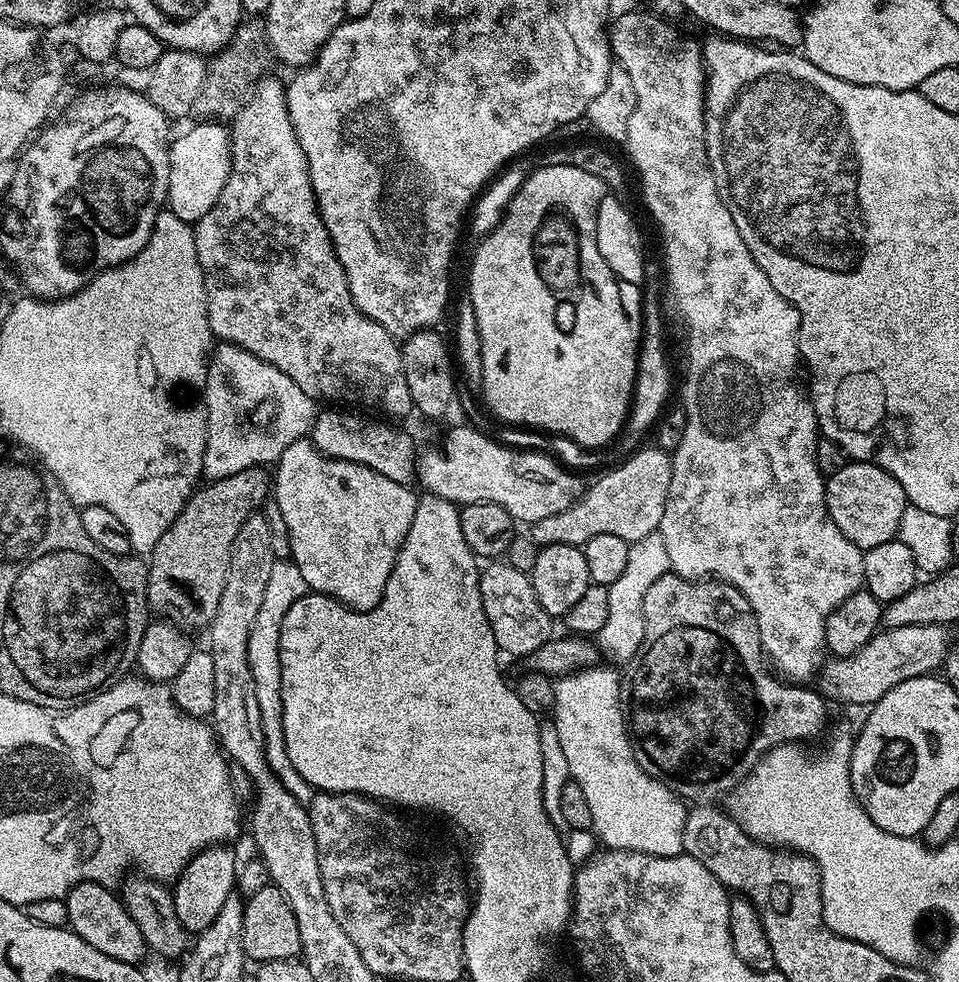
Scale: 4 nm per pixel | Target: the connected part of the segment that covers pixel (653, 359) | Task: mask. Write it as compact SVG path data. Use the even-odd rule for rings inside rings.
M646 258L643 262L643 280L641 317L641 342L639 362L636 364L635 386L632 391L632 402L629 405L628 417L624 422L615 448L621 456L629 455L637 451L646 432L655 427L663 415L671 392L674 392L674 380L672 384L672 368L666 352L666 338L664 336L664 318L662 316L662 290L664 291L664 267L659 260Z

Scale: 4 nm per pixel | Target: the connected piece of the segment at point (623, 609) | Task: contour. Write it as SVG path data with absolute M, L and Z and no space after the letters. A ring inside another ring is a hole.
M654 531L646 538L633 540L629 543L630 555L626 561L624 573L619 576L618 582L608 585L610 594L610 611L606 617L606 626L598 633L598 648L617 665L627 665L636 651L642 646L644 637L644 603L646 592L658 578L662 578L670 570L670 554L666 554L666 542L662 542L659 531Z

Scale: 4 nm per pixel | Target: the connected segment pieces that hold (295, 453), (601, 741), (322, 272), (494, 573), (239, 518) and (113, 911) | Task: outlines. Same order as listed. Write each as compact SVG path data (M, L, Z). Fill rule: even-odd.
M301 438L295 440L286 450L282 450L279 460L274 465L274 502L278 510L282 510L282 518L286 518L288 537L290 538L291 560L302 570L302 578L306 578L309 589L313 593L322 596L332 596L339 604L345 604L347 608L354 608L357 612L369 612L382 598L386 590L386 582L390 578L390 570L396 561L396 555L404 547L404 539L410 530L410 522L414 522L414 510L416 509L417 493L412 493L404 482L392 482L377 470L369 466L360 465L358 462L334 460L324 456L312 443L311 439Z
M593 666L582 668L561 676L552 685L554 702L550 716L556 719L540 720L540 741L542 742L542 790L544 809L550 822L560 826L562 818L562 786L571 779L582 786L582 794L590 806L591 831L601 840L605 849L617 848L641 852L647 856L679 856L684 846L684 824L688 820L686 804L676 793L671 792L662 780L654 779L634 758L629 733L626 731L626 712L620 709L620 676L617 669Z
M269 74L261 78L257 84L252 85L248 101L242 106L242 110L238 110L238 114L230 122L230 135L232 138L230 178L226 178L226 186L222 186L222 194L218 194L218 202L214 202L210 214L203 216L194 225L196 245L198 246L198 262L202 266L202 274L206 282L208 317L213 337L225 344L242 346L244 350L250 350L250 354L262 358L264 362L270 362L270 366L282 370L282 374L286 374L286 378L290 378L290 382L294 382L294 386L298 386L307 396L312 397L313 401L330 400L326 402L335 402L340 406L355 406L357 409L367 410L369 413L379 414L384 418L413 415L410 386L406 386L406 374L402 366L401 345L398 343L397 337L389 334L382 326L378 326L378 322L374 322L360 313L350 294L350 286L346 282L346 270L342 270L342 262L338 262L336 251L332 249L332 239L320 217L320 207L316 204L316 195L310 182L306 154L302 154L298 134L294 134L294 126L290 122L288 94L283 79L280 81L275 74Z
M492 562L480 573L480 593L482 606L486 610L486 618L490 622L490 630L494 630L494 642L501 653L512 656L531 657L538 646L553 639L553 617L542 610L542 602L534 594L534 586L529 573L516 570L507 562Z
M263 467L247 468L238 474L205 483L205 488L197 487L166 534L158 538L146 560L148 606L157 617L184 630L204 630L211 624L218 612L222 589L226 586L234 538L238 538L242 522L246 522L246 518L253 516L269 499L270 476L264 472L267 471Z
M82 882L74 886L63 897L68 911L68 928L77 932L82 939L90 942L94 950L106 954L110 958L118 958L118 962L139 965L144 955L149 955L148 943L142 938L142 930L138 930L134 918L124 909L123 899L116 896L107 884Z

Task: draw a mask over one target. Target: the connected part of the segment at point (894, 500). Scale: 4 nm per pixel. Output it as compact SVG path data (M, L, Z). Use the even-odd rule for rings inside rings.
M866 460L844 464L833 476L827 477L824 497L834 526L861 550L897 539L903 512L909 506L906 490L902 490L898 478Z

